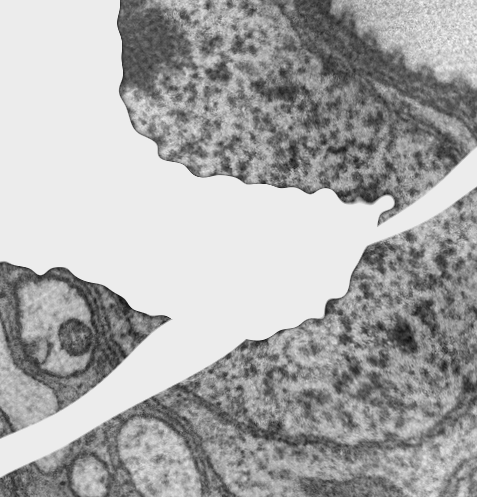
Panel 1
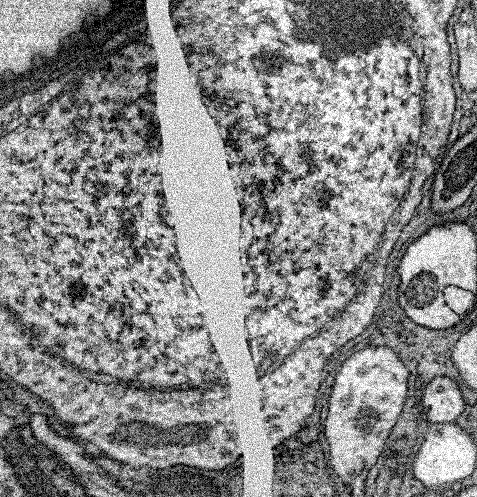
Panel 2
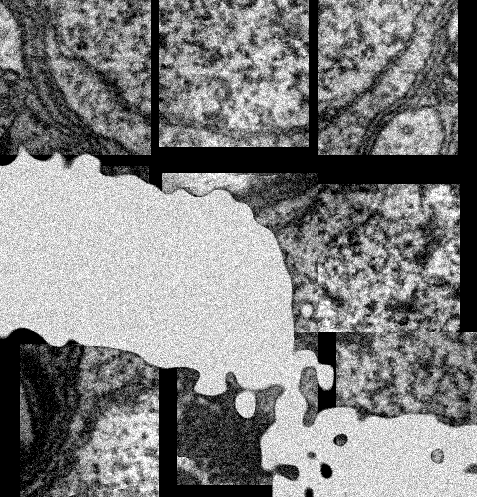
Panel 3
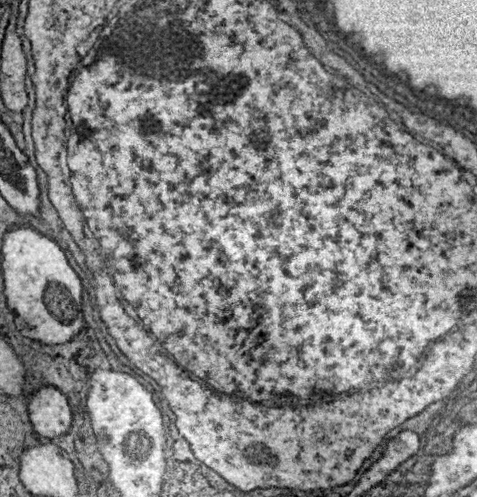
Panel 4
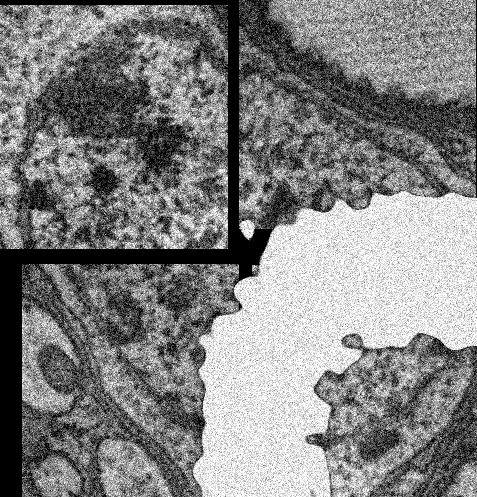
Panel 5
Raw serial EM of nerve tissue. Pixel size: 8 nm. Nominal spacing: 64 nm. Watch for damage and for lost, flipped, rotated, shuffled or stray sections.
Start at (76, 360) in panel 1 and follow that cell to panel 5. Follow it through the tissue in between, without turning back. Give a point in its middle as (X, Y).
(44, 370)

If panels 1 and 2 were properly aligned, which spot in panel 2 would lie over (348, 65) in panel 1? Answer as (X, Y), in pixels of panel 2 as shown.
(93, 56)

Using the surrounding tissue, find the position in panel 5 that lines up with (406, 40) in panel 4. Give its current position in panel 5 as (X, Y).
(361, 47)

